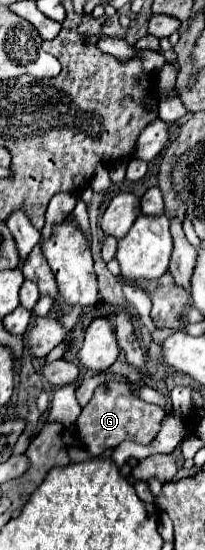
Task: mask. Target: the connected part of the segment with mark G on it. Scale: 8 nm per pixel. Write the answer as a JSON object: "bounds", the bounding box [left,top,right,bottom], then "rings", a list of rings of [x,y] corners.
{"bounds":[75,380,165,456],"rings":[[[107,380],[95,388],[91,402],[81,410],[75,428],[77,428],[77,442],[85,448],[91,456],[103,454],[105,448],[115,448],[123,440],[135,440],[139,444],[151,444],[161,428],[165,418],[165,410],[157,404],[143,402],[139,396],[131,392],[127,382]]]}

